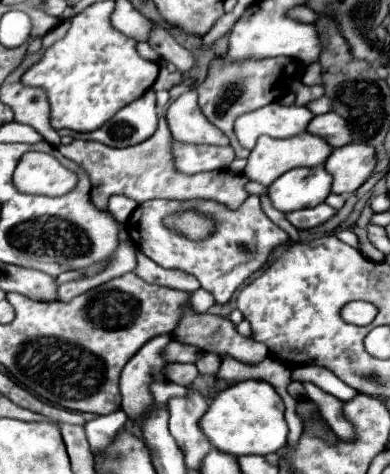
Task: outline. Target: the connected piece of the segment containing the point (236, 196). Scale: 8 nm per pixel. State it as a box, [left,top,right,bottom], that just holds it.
[58,118,248,210]

